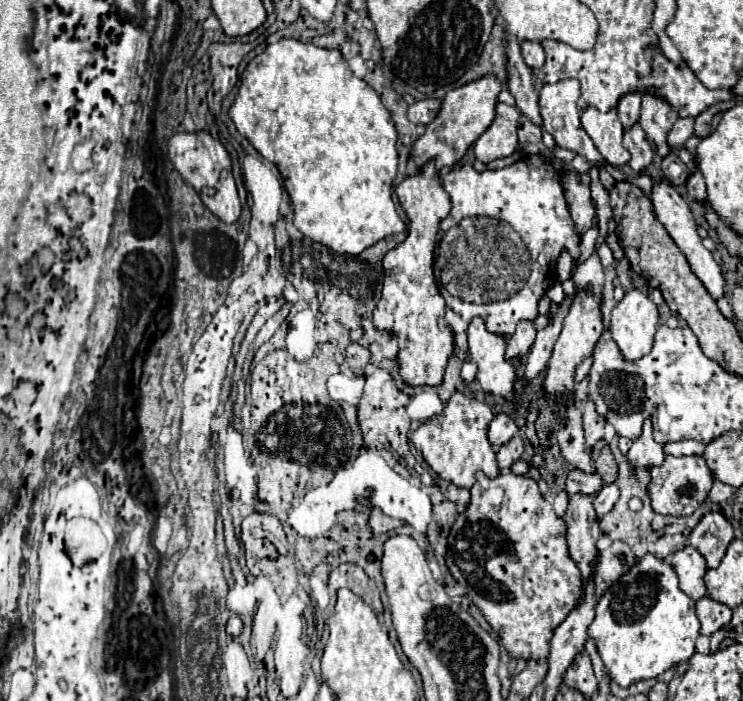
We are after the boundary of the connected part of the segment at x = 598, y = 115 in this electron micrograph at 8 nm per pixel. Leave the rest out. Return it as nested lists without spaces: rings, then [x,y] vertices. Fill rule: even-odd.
[[[596,108],[584,110],[582,126],[610,166],[624,166],[630,160],[630,152],[622,146],[624,128],[614,108],[608,112],[600,112]]]

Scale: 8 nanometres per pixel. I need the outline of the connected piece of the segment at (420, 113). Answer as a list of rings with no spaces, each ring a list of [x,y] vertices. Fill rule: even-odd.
[[[426,98],[426,100],[416,100],[408,108],[408,120],[414,124],[430,124],[440,112],[440,100]]]

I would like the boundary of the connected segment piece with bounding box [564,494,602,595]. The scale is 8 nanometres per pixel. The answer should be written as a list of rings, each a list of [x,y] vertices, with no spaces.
[[[574,494],[570,498],[564,522],[570,556],[582,572],[581,595],[583,595],[588,576],[592,574],[592,560],[596,558],[596,542],[602,534],[598,528],[598,516],[592,508],[592,498]]]

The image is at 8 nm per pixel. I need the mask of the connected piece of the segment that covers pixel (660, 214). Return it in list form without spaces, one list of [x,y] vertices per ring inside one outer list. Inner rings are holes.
[[[660,182],[654,186],[652,190],[652,196],[650,196],[652,204],[654,204],[654,212],[656,212],[656,218],[662,222],[662,226],[668,230],[670,238],[676,242],[676,246],[680,248],[680,252],[686,256],[692,272],[700,278],[700,282],[704,284],[704,288],[708,290],[708,294],[714,298],[714,300],[720,300],[724,296],[724,272],[722,272],[722,266],[714,260],[712,252],[708,252],[702,244],[702,238],[698,236],[696,232],[696,222],[694,222],[694,216],[688,208],[688,204],[684,202],[684,198],[676,192],[676,188],[668,182]]]

